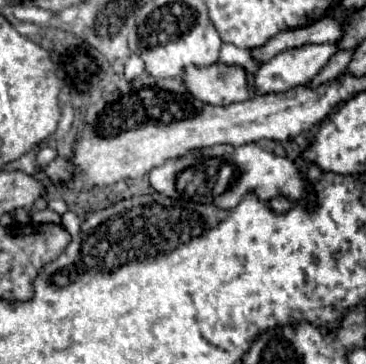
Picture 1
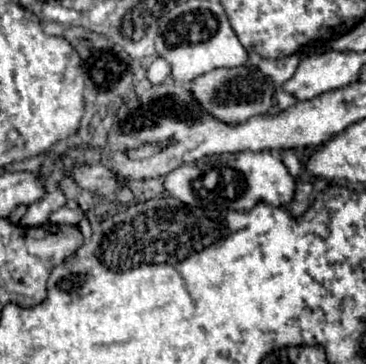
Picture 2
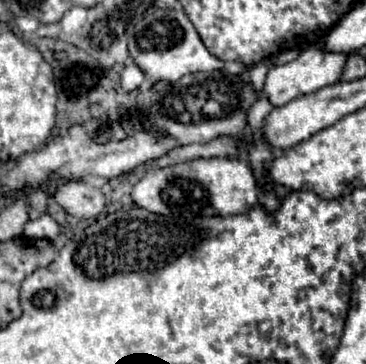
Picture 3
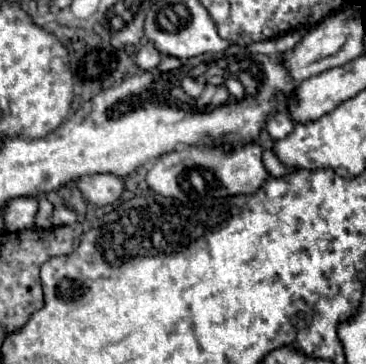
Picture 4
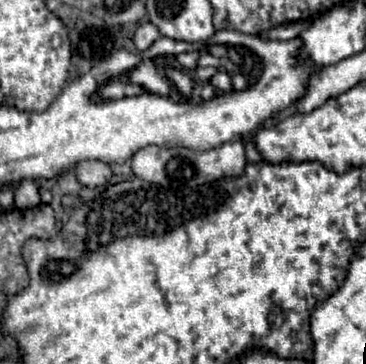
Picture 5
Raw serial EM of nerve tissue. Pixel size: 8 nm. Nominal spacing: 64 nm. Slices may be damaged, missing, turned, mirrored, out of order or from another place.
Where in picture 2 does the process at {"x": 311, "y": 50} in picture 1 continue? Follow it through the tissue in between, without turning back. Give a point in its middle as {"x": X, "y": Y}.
{"x": 327, "y": 72}

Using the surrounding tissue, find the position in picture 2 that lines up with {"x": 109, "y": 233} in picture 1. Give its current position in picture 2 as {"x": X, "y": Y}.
{"x": 122, "y": 236}

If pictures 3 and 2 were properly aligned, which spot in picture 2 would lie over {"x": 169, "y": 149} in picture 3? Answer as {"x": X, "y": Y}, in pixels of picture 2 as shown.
{"x": 201, "y": 139}

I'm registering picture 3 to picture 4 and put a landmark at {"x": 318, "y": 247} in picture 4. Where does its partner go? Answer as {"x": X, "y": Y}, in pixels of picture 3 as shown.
{"x": 300, "y": 268}

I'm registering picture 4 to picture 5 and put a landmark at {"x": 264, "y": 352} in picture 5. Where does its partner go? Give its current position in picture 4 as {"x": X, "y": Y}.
{"x": 290, "y": 360}

